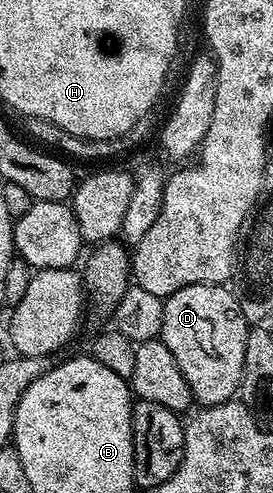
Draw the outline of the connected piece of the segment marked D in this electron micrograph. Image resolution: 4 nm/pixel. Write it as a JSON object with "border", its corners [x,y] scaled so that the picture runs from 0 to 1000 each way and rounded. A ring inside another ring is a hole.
{"border":[[[799,574],[678,578],[597,606],[582,686],[634,716],[648,748],[700,791],[703,811],[733,828],[810,822],[864,807],[890,773],[897,692],[912,657],[883,635],[857,596]]]}

